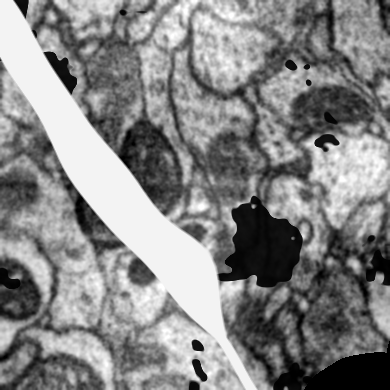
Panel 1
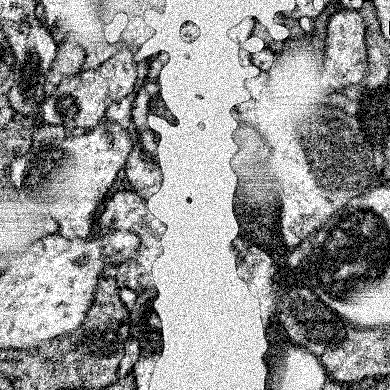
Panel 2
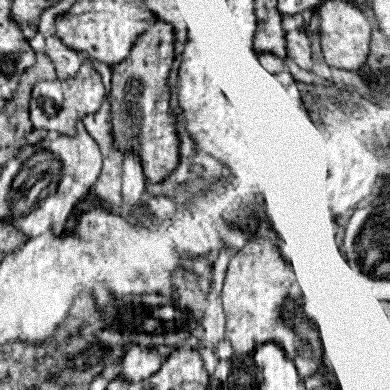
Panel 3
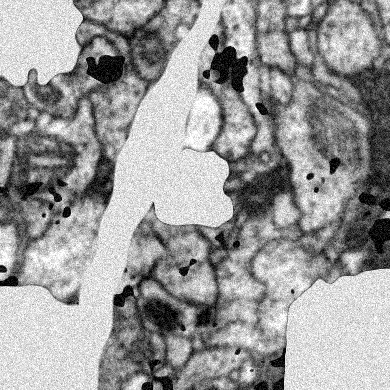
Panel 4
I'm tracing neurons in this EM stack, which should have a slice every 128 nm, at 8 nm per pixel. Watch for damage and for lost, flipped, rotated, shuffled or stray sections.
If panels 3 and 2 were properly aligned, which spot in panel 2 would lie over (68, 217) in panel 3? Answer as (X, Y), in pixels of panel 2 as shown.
(100, 202)

